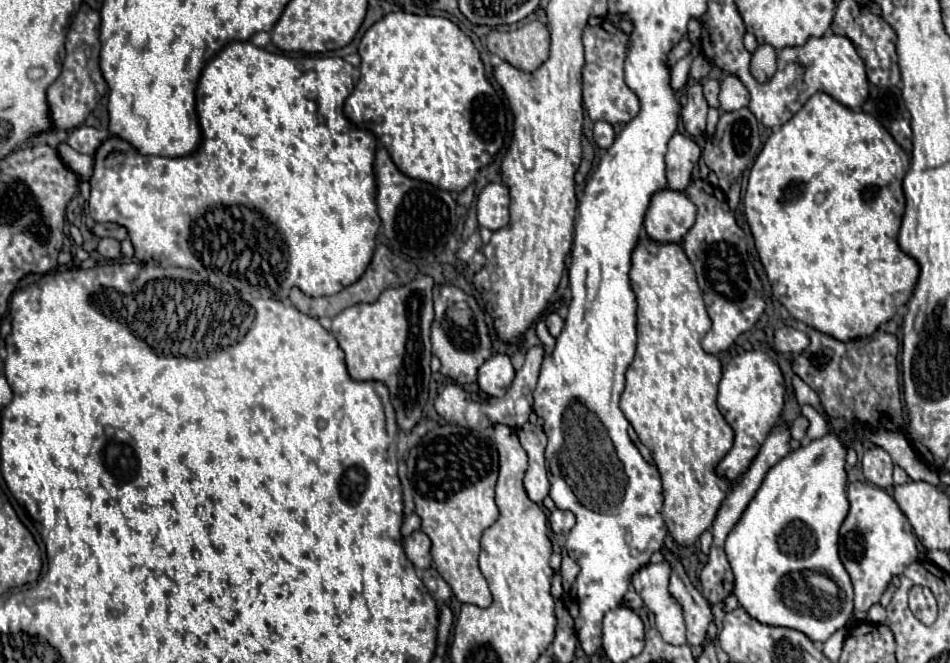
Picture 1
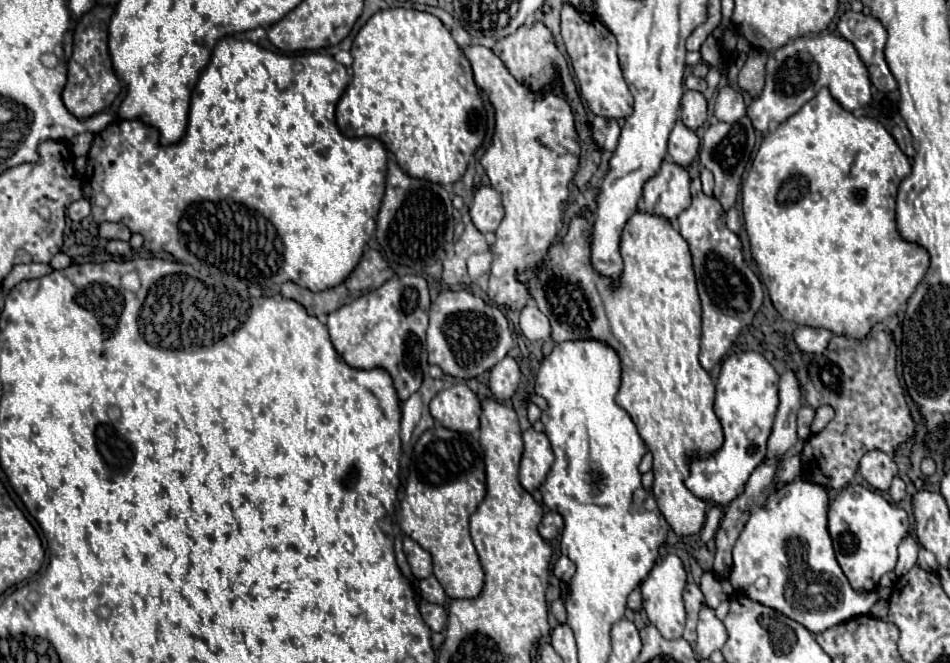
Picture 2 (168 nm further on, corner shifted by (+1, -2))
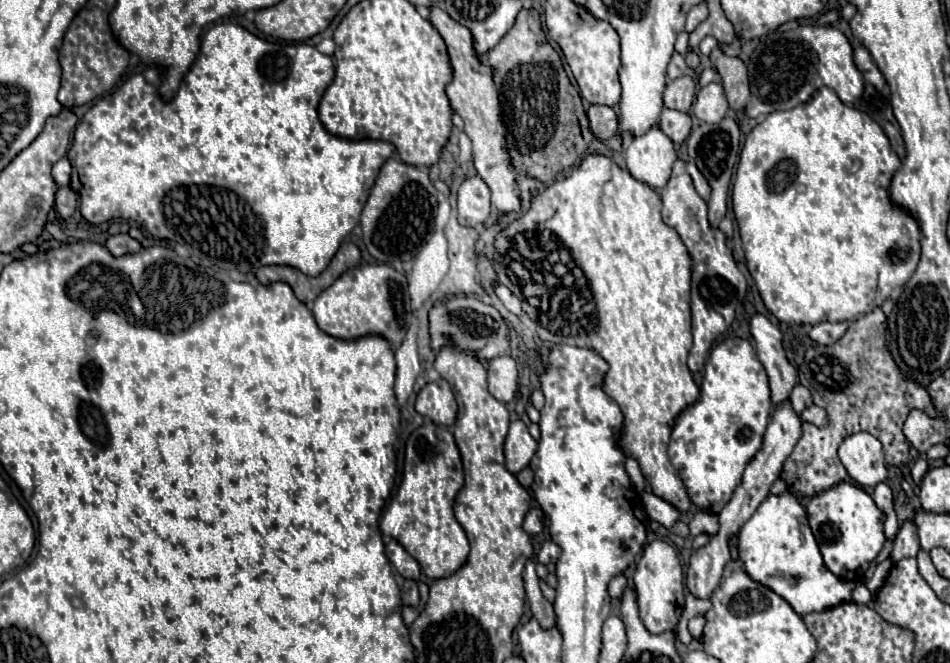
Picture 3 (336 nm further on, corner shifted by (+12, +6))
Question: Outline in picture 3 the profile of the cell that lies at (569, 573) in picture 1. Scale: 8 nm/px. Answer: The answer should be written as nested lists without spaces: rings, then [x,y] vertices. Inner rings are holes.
[[[546,541],[546,543],[542,545],[542,549],[540,549],[540,553],[538,553],[536,557],[538,557],[538,561],[540,561],[542,565],[556,563],[558,557],[560,557],[560,547],[558,547],[554,541]]]

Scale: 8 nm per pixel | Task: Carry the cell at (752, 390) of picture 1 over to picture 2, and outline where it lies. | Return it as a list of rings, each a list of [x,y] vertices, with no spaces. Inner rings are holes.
[[[757,351],[733,353],[723,361],[717,379],[715,413],[723,425],[725,441],[721,449],[717,449],[709,457],[691,457],[689,477],[685,485],[695,497],[717,505],[729,505],[735,497],[743,493],[753,469],[765,461],[767,439],[771,435],[771,427],[779,405],[777,383],[777,371]]]

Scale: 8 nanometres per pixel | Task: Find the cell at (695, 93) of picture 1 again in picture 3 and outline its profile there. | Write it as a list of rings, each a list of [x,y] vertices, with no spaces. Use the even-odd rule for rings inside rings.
[[[680,77],[668,81],[664,89],[664,107],[688,113],[694,97],[696,97],[696,83],[690,77]]]

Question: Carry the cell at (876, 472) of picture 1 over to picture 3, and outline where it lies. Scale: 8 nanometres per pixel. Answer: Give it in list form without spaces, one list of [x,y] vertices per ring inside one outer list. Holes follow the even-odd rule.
[[[856,433],[842,441],[838,457],[848,475],[862,487],[874,487],[886,479],[886,463],[880,441],[870,433]]]

